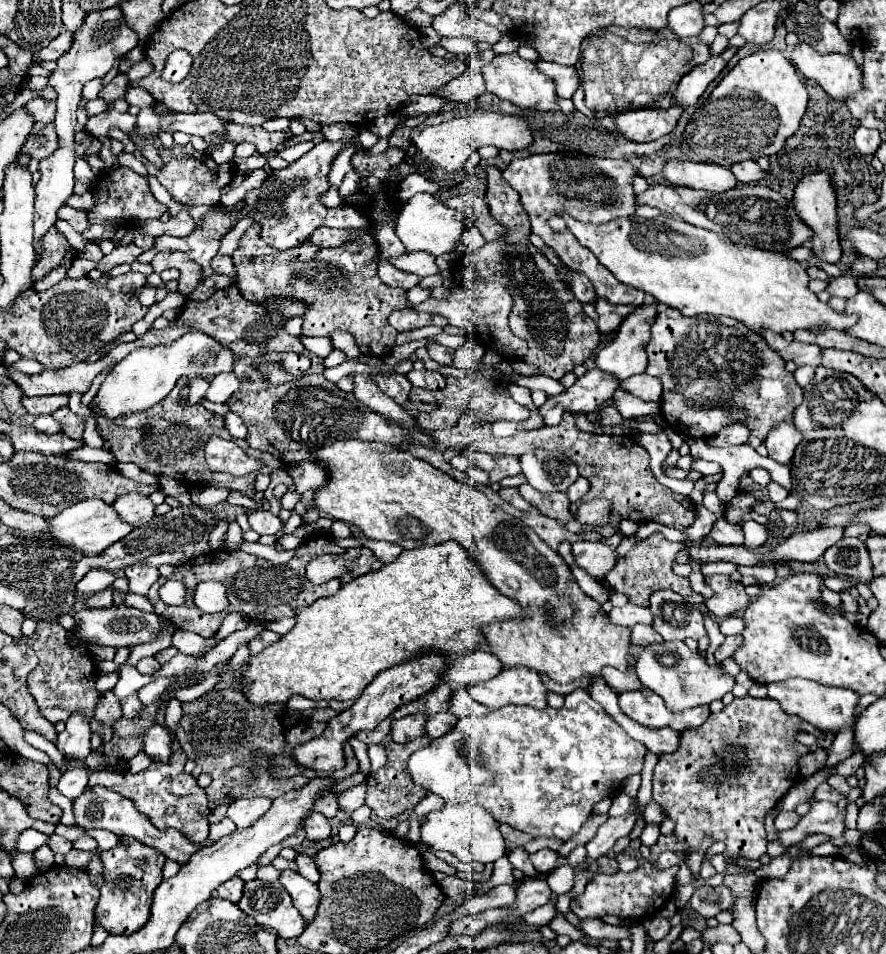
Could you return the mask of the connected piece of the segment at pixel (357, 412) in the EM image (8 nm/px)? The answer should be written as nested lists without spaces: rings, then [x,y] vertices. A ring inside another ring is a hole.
[[[269,353],[255,358],[242,357],[234,362],[233,372],[239,379],[239,389],[231,395],[227,405],[245,421],[249,429],[247,443],[253,449],[269,451],[271,455],[291,451],[305,455],[291,459],[313,461],[313,453],[317,449],[337,439],[379,441],[393,447],[399,447],[401,443],[413,443],[413,439],[409,439],[409,435],[405,435],[405,431],[401,431],[397,423],[385,423],[381,415],[373,415],[373,411],[363,409],[363,403],[359,403],[353,393],[341,391],[335,383],[327,381],[323,373],[303,375],[283,385],[266,385],[265,378],[257,371],[257,365],[271,361],[281,363],[281,367],[293,375],[301,375],[311,365],[309,357],[297,353]],[[245,378],[249,381],[244,381]]]

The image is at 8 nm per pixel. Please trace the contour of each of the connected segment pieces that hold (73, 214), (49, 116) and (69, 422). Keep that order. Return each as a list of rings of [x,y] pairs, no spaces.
[[[61,207],[57,211],[57,217],[67,221],[78,233],[82,234],[89,226],[88,217],[85,211],[71,209],[71,207]]]
[[[31,99],[27,105],[29,113],[35,117],[39,125],[49,125],[55,119],[55,101],[45,101],[45,99]]]
[[[63,407],[63,409],[57,409],[53,413],[53,417],[57,421],[63,423],[63,433],[69,435],[71,439],[77,439],[83,443],[83,431],[85,431],[85,419],[81,415],[75,415],[69,411],[69,407]]]

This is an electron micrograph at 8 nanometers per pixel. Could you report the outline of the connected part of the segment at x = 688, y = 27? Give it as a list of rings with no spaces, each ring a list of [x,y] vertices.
[[[699,1],[675,7],[669,13],[669,29],[673,33],[677,33],[679,37],[695,37],[703,31],[705,25],[719,26],[719,22],[713,14],[704,15],[703,21],[703,11],[701,9],[703,9],[703,5]]]

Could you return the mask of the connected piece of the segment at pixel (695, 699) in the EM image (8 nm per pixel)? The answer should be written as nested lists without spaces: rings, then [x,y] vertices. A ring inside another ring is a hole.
[[[665,641],[665,643],[653,643],[645,649],[641,649],[635,671],[641,679],[641,683],[663,697],[665,705],[669,705],[669,711],[677,713],[689,707],[697,705],[709,705],[715,699],[721,699],[725,693],[729,693],[735,687],[735,679],[725,673],[721,665],[707,665],[705,657],[701,653],[693,653],[683,641]]]

